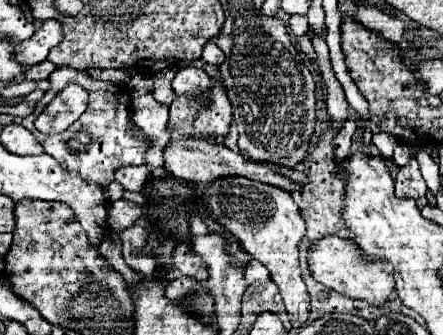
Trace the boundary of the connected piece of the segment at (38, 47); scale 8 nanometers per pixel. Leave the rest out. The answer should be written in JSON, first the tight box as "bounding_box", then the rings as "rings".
{"bounding_box":[17,19,63,65],"rings":[[[55,19],[43,21],[41,29],[37,29],[29,39],[17,45],[17,61],[21,65],[37,65],[47,59],[49,51],[63,39],[63,29]]]}

